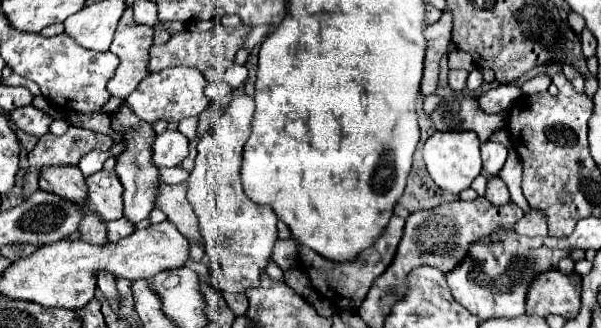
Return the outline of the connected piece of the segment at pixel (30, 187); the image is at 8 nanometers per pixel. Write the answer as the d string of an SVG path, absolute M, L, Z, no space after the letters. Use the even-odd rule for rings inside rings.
M69 127L65 135L47 133L39 139L35 149L29 153L29 169L25 175L25 197L37 189L39 169L43 165L77 165L83 155L93 149L109 151L115 141L109 135L95 133L83 127Z

